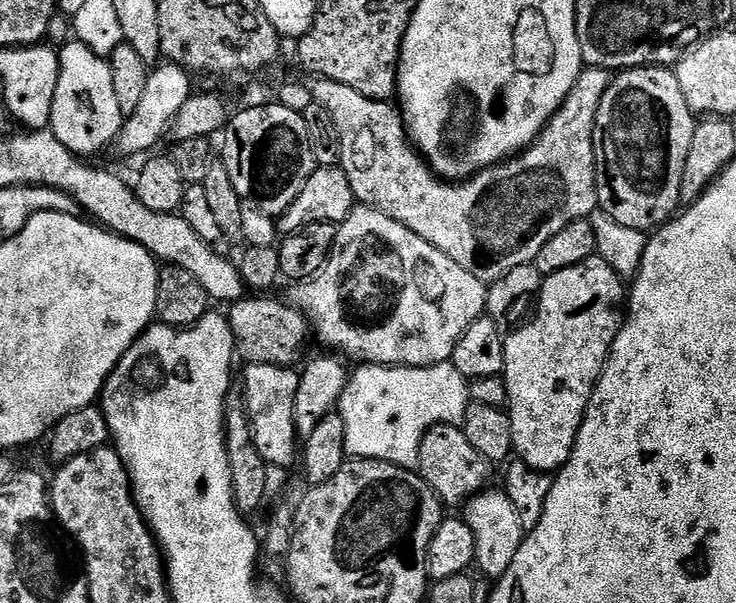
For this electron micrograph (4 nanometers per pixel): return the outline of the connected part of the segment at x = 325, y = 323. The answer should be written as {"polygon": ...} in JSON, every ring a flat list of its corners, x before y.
{"polygon":[[363,206,353,207,351,214,338,225,334,255,329,259,324,271,318,276,313,276,307,282,297,283,293,288,296,289,293,290,292,297,290,297,291,303,303,312,315,339,317,336,328,347,325,349,335,350,341,357,347,358,349,361,351,361,350,359,361,359,360,361,363,361,364,364,387,364,390,368,421,368,422,366,449,363,454,346,458,342,458,338,466,332,466,326,470,326,470,322,485,315,484,307,488,297,485,281,474,278,474,274,468,273,467,270,462,270,462,266,458,266,458,262,454,262,454,258,446,258,446,254,442,254,442,250,430,246,430,242,426,242,426,238,418,238,418,234,414,234,414,230,406,230,406,226,402,226,402,222,394,222,394,218,386,218,386,214]]}

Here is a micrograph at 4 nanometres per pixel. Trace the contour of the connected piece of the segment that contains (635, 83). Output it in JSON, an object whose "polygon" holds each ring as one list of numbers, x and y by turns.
{"polygon":[[668,66,630,68,609,83,606,94,598,106,592,141,596,159,596,203,614,222,630,226,630,230,648,234,667,224,677,215,682,186,682,166,686,166,686,154,690,154,690,138,698,123,697,117,686,106,682,86,678,86,675,71]]}

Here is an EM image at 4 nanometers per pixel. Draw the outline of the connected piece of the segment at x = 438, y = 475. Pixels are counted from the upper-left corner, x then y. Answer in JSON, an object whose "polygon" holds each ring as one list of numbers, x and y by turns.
{"polygon":[[435,424,422,438,418,463,420,477,428,483,430,490,445,506,463,505,471,496,479,496,481,492,485,491,489,487,488,468,490,468,489,461,484,460,482,454,478,454,478,450,474,450,474,446,470,446,470,442,466,442,463,427,454,424]]}

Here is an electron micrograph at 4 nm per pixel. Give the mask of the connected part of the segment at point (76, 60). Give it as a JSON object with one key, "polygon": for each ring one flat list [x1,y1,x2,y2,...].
{"polygon":[[73,39,63,49,59,49,60,73,58,86,54,90,52,103,52,135,66,146,66,150,76,153,81,158,92,158,95,152,111,145,120,132,120,125,125,116,118,106,118,98,114,95,114,82,110,79,110,66,105,57,94,54,90,46,81,40]]}

